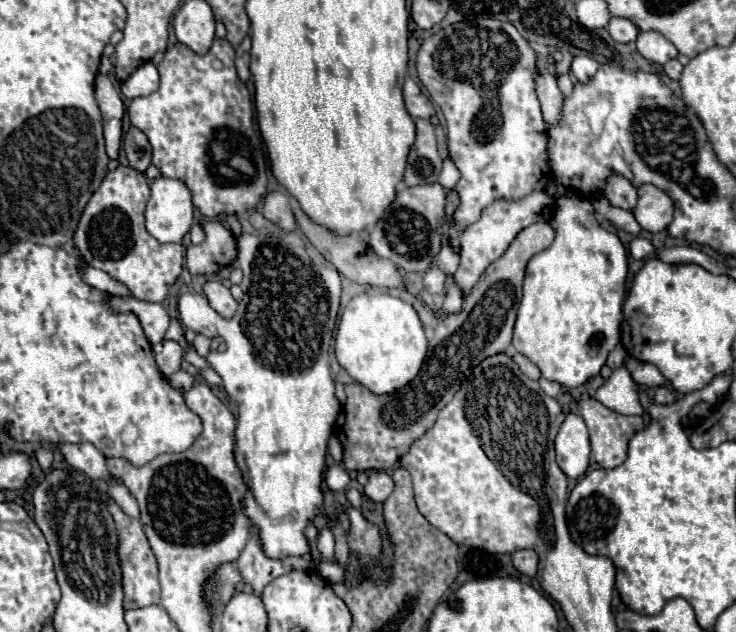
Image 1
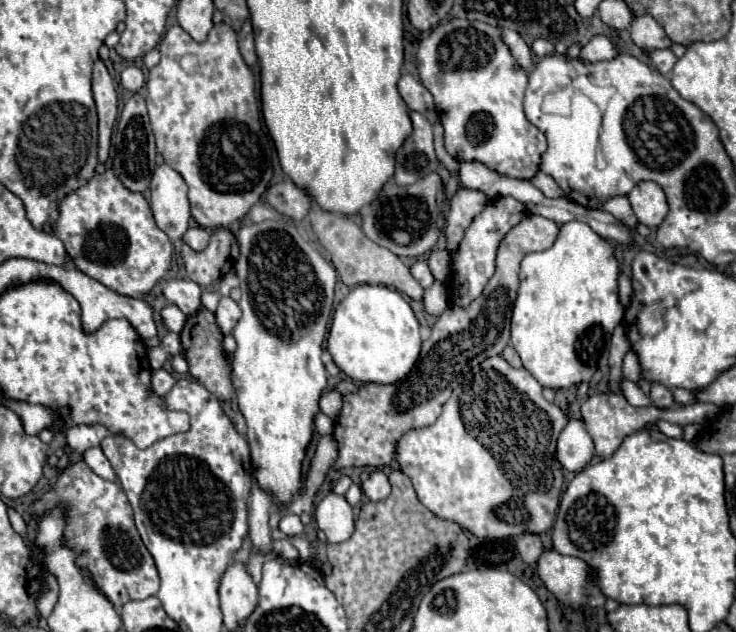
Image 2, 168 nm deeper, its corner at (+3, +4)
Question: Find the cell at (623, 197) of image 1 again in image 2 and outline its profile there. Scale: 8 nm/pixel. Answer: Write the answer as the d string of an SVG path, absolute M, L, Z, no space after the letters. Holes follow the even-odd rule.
M613 197L609 199L605 205L603 205L605 211L609 211L617 221L621 221L623 225L627 225L629 229L635 229L637 227L637 217L627 201L627 197Z

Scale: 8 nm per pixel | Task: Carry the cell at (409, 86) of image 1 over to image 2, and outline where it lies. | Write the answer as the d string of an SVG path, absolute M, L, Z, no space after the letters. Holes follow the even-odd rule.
M405 73L399 79L399 93L401 93L401 97L405 99L405 103L407 103L407 107L411 111L425 113L427 109L433 109L433 97L431 97L431 93L411 73Z

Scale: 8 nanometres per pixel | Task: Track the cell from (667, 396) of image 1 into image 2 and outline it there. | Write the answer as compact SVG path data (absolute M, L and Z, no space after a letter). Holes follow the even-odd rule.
M655 383L655 385L651 387L649 399L651 399L653 407L659 407L659 409L669 409L669 407L673 407L673 393L671 393L667 387L659 385L659 383Z

